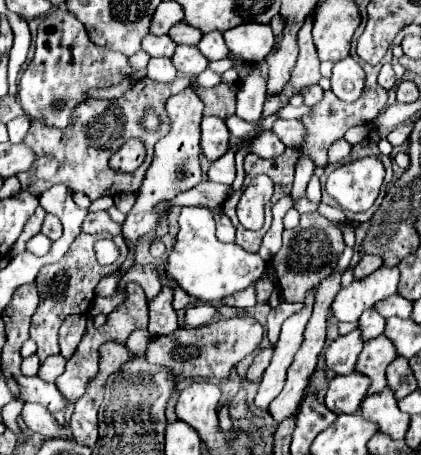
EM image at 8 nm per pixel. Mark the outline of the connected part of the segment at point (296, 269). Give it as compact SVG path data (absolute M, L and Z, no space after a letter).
M302 214L294 230L284 230L284 244L278 254L272 256L272 266L278 276L278 286L286 302L304 302L306 290L318 286L336 266L340 254L344 252L344 238L336 224L314 214Z

